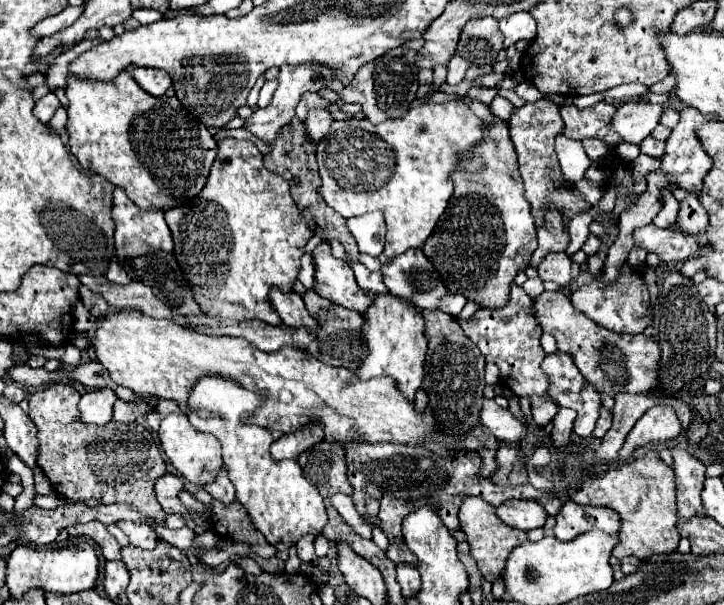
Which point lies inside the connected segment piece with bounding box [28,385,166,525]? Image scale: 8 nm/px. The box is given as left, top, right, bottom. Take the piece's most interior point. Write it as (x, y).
(116, 463)

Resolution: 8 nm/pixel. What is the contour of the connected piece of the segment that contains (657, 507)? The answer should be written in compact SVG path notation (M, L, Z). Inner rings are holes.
M648 451L646 457L638 461L628 461L618 467L612 467L606 473L588 477L580 467L580 457L570 455L568 467L564 469L566 481L574 483L570 489L570 499L582 505L610 507L618 511L622 519L622 529L618 533L620 543L614 549L614 557L634 555L642 561L648 561L652 555L672 553L678 549L680 533L676 529L676 487L674 471L654 453Z

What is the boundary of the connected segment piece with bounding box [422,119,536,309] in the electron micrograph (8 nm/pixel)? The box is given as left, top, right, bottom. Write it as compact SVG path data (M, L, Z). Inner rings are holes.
M494 119L492 123L498 125L490 125L482 143L468 151L468 157L452 171L452 199L422 247L450 295L460 293L486 309L498 309L508 303L510 283L530 265L536 249L534 219L530 215L530 203L524 197L524 183L518 173L508 127L500 125L504 123L502 119Z

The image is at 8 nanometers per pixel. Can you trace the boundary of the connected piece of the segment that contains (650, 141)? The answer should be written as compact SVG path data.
M646 137L640 145L640 151L644 153L644 155L648 155L648 157L662 157L664 155L664 147L666 147L666 143L664 141L658 141L658 139L654 139L654 137Z

